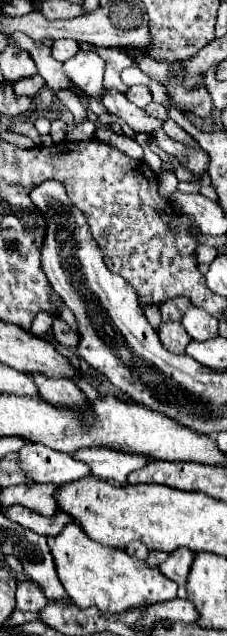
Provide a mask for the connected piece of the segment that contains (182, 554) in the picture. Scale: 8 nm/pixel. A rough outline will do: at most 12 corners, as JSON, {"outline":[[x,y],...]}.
{"outline":[[177,549],[159,569],[185,587],[195,553]]}

